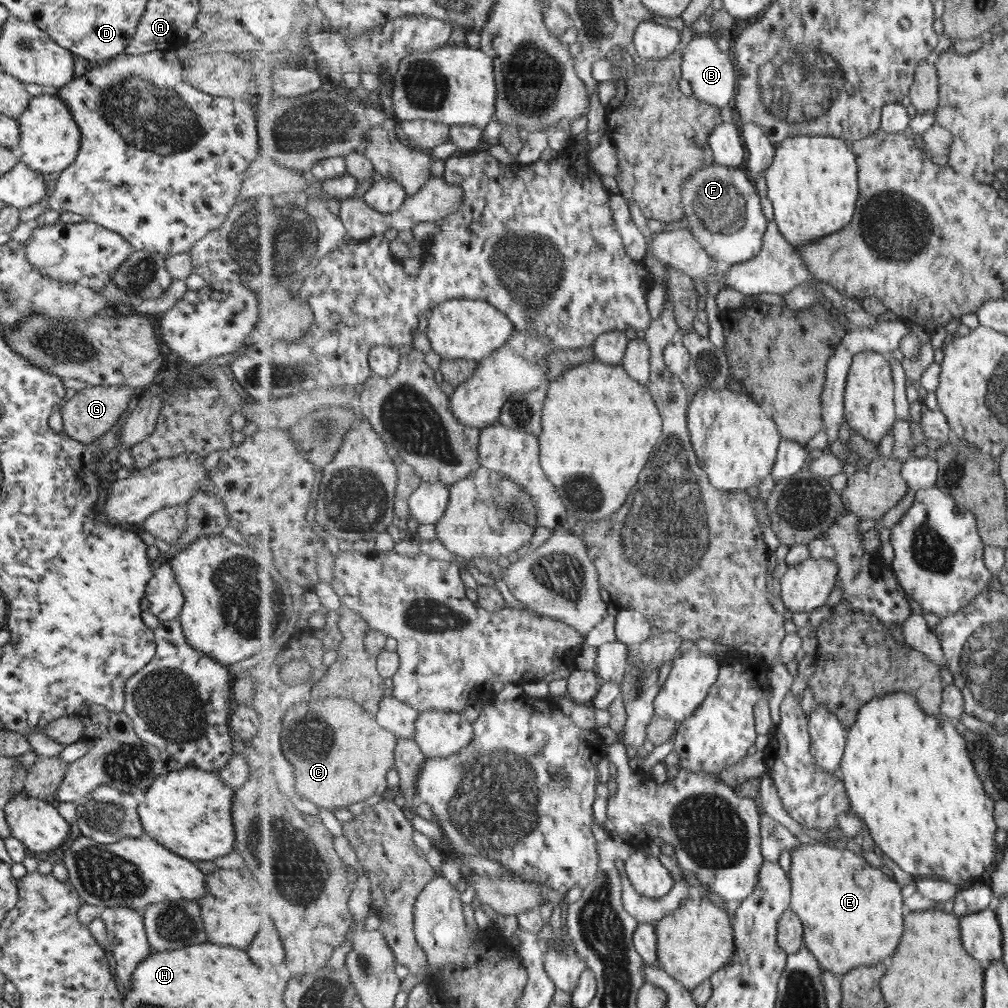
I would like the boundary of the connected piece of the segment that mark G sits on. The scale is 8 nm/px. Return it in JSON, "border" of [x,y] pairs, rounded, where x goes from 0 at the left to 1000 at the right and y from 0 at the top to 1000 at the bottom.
{"border":[[[85,383],[79,388],[68,390],[61,401],[63,429],[79,439],[89,439],[106,429],[126,405],[135,389],[124,383]]]}

